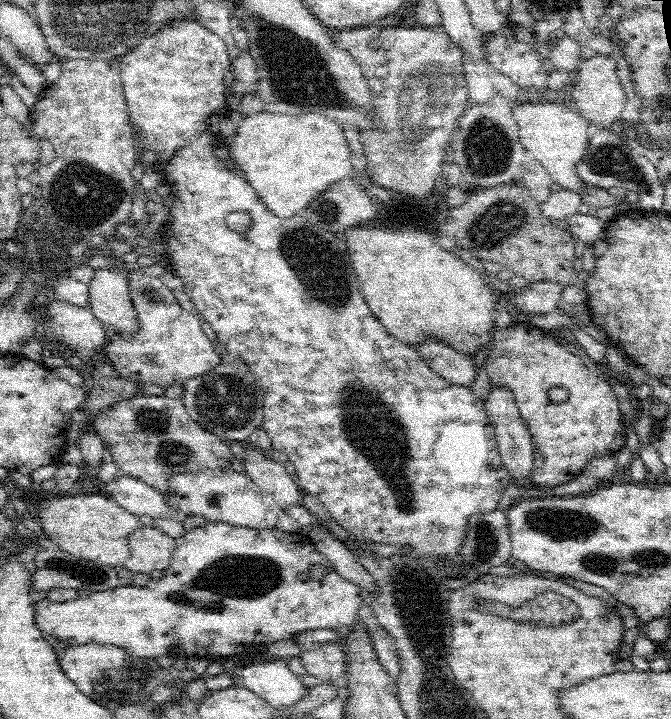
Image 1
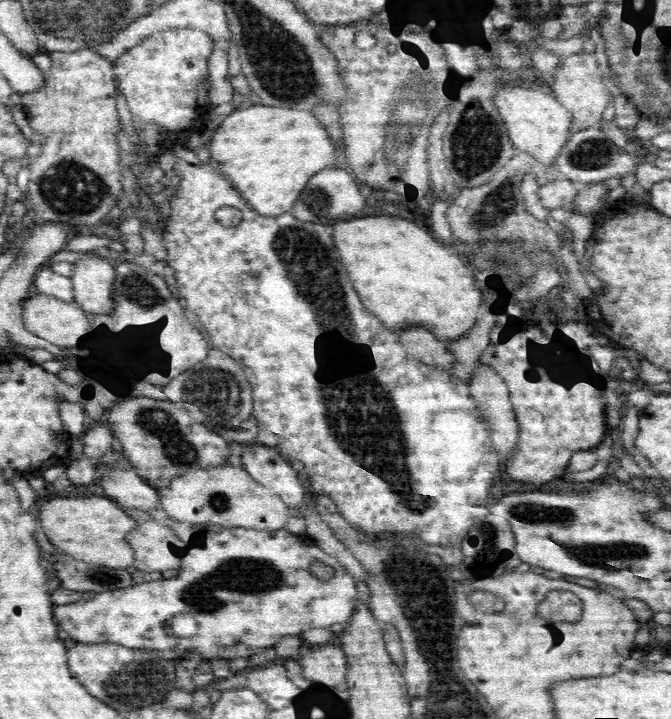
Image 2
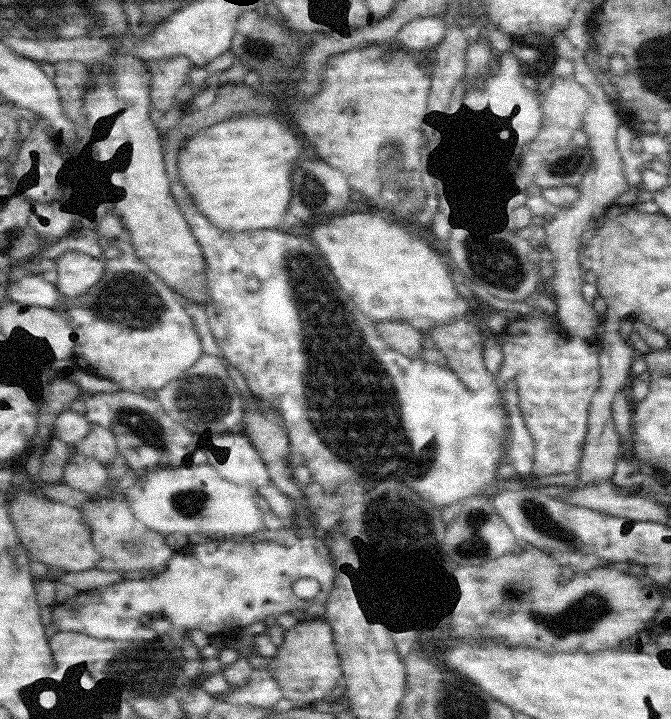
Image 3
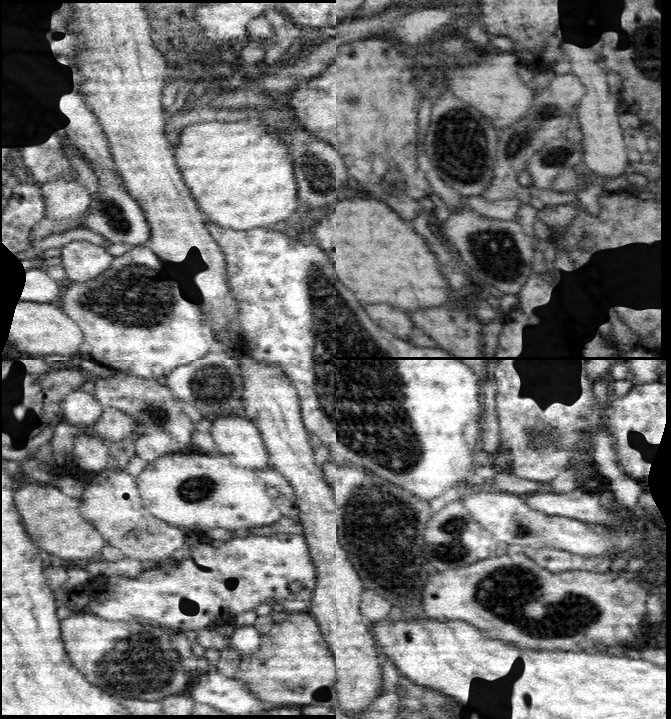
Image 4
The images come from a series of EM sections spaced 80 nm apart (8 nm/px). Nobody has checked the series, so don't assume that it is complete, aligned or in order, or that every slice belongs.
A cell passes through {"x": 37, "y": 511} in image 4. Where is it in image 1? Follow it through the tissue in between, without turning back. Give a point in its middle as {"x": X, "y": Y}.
{"x": 90, "y": 526}

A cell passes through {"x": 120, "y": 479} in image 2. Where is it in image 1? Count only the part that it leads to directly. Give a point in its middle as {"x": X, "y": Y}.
{"x": 138, "y": 498}

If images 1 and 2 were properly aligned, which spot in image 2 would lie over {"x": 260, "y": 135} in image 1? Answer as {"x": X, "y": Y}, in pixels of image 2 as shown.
{"x": 251, "y": 131}

